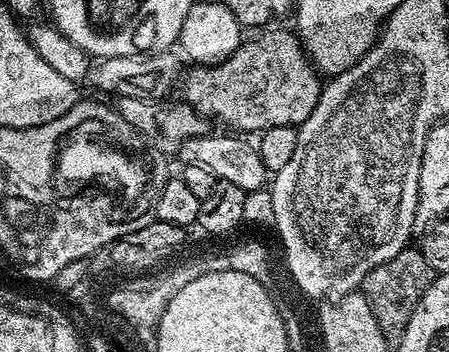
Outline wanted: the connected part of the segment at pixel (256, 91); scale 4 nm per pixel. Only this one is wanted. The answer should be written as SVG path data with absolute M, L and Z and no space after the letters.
M274 28L266 29L258 38L242 41L241 47L234 52L234 54L227 60L223 60L217 66L198 66L192 67L193 71L189 75L186 73L183 78L183 86L185 82L185 95L183 95L183 101L191 108L197 110L197 112L206 120L212 120L212 118L218 118L222 122L222 127L228 128L233 132L245 132L241 130L254 130L254 132L260 132L267 128L283 128L284 126L296 126L300 127L307 120L307 116L311 116L311 112L315 108L315 104L319 100L321 95L321 88L323 85L322 75L319 73L316 66L309 60L308 54L301 47L301 40L297 37L296 33L292 29L289 30L273 30Z

